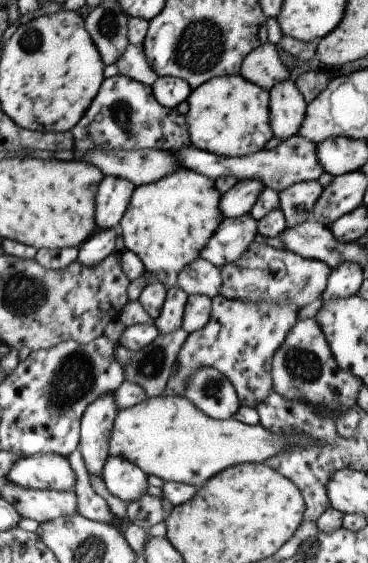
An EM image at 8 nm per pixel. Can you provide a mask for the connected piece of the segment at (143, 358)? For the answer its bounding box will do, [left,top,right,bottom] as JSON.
[123,328,187,398]

